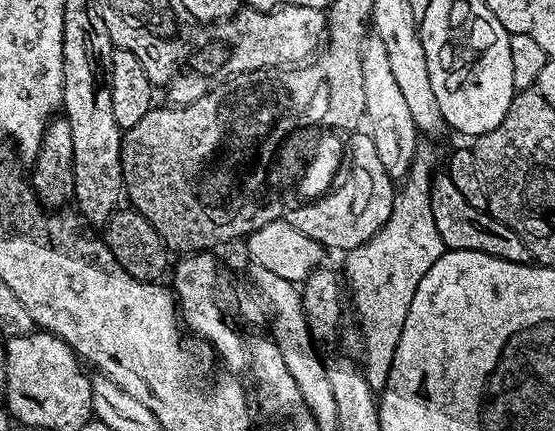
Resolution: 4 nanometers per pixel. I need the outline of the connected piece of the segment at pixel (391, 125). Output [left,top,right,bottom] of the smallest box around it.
[362,34,418,182]

